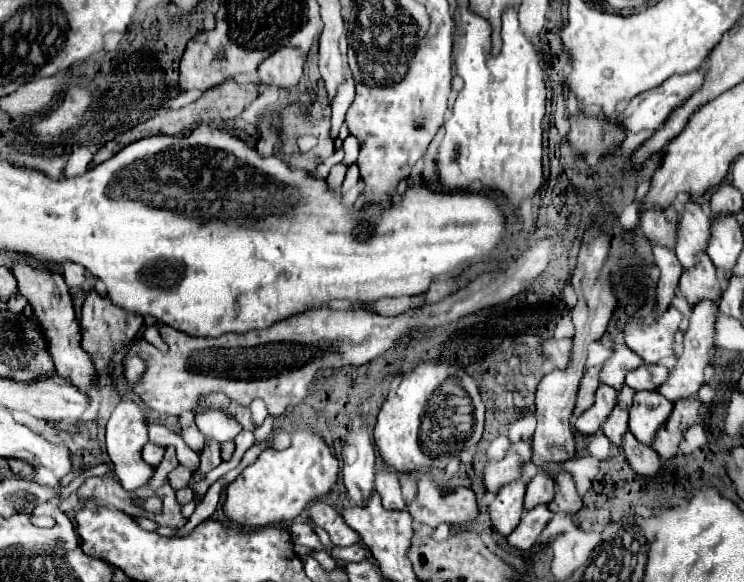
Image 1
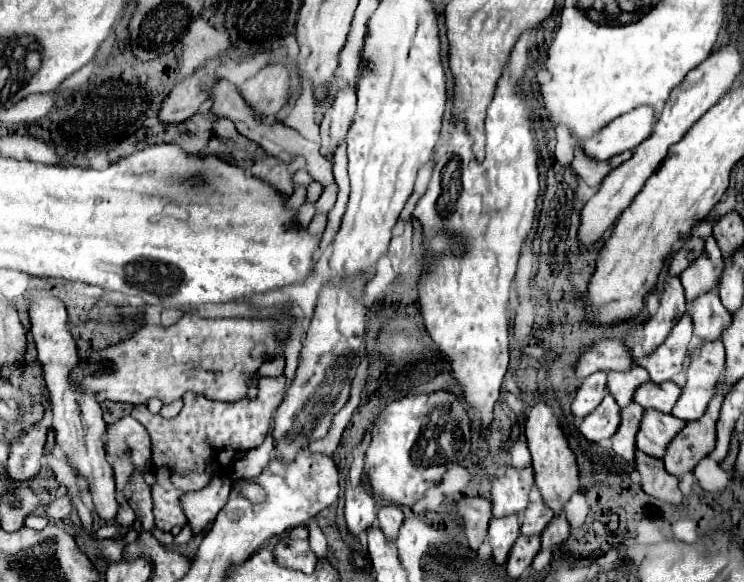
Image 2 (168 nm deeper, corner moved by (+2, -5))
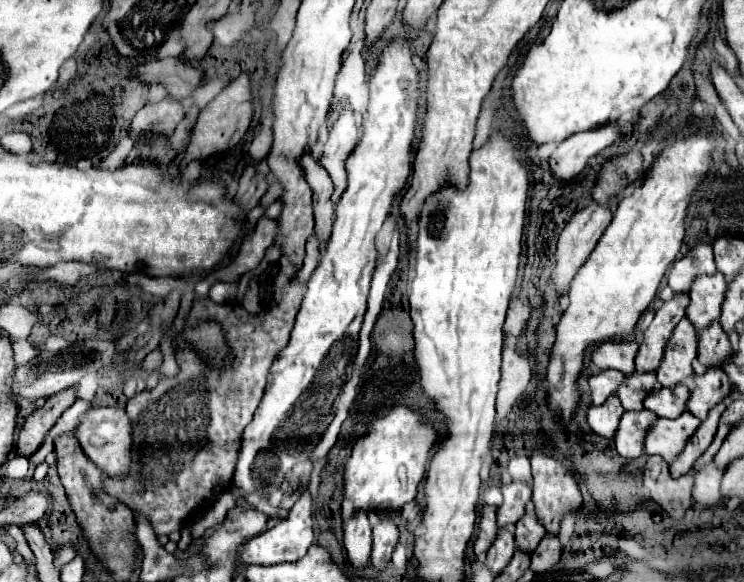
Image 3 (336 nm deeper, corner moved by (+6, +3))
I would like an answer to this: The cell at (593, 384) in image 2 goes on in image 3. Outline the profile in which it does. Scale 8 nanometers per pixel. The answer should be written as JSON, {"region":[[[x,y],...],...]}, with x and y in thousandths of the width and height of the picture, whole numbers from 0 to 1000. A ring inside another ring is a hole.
{"region":[[[809,636],[798,646],[793,646],[793,680],[796,680],[796,694],[806,698],[815,691],[817,680],[828,677],[828,670],[833,667],[833,660],[839,660],[839,643],[828,639],[828,636]]]}

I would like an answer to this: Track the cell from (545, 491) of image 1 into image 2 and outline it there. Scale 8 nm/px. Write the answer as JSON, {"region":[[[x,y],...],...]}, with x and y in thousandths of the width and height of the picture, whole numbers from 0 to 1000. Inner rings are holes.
{"region":[[[723,859],[723,863],[715,863],[715,866],[710,866],[710,873],[704,876],[704,890],[702,890],[702,918],[726,918],[734,904],[737,904],[737,897],[745,890],[745,880],[728,863],[728,859]]]}

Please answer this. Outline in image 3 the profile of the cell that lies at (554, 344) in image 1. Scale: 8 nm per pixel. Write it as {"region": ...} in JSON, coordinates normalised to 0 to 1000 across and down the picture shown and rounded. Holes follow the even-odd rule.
{"region":[[[817,584],[796,605],[796,625],[806,636],[825,632],[833,636],[836,643],[849,643],[852,639],[852,615],[855,615],[858,591],[855,588],[841,588],[841,584]]]}

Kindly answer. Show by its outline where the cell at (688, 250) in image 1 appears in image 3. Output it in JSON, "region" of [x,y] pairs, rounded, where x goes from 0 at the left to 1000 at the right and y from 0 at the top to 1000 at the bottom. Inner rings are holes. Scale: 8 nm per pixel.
{"region":[[[968,467],[960,474],[938,474],[933,481],[927,498],[927,526],[922,533],[922,546],[930,553],[930,560],[946,567],[946,560],[954,560],[968,546],[976,495],[978,488]]]}

